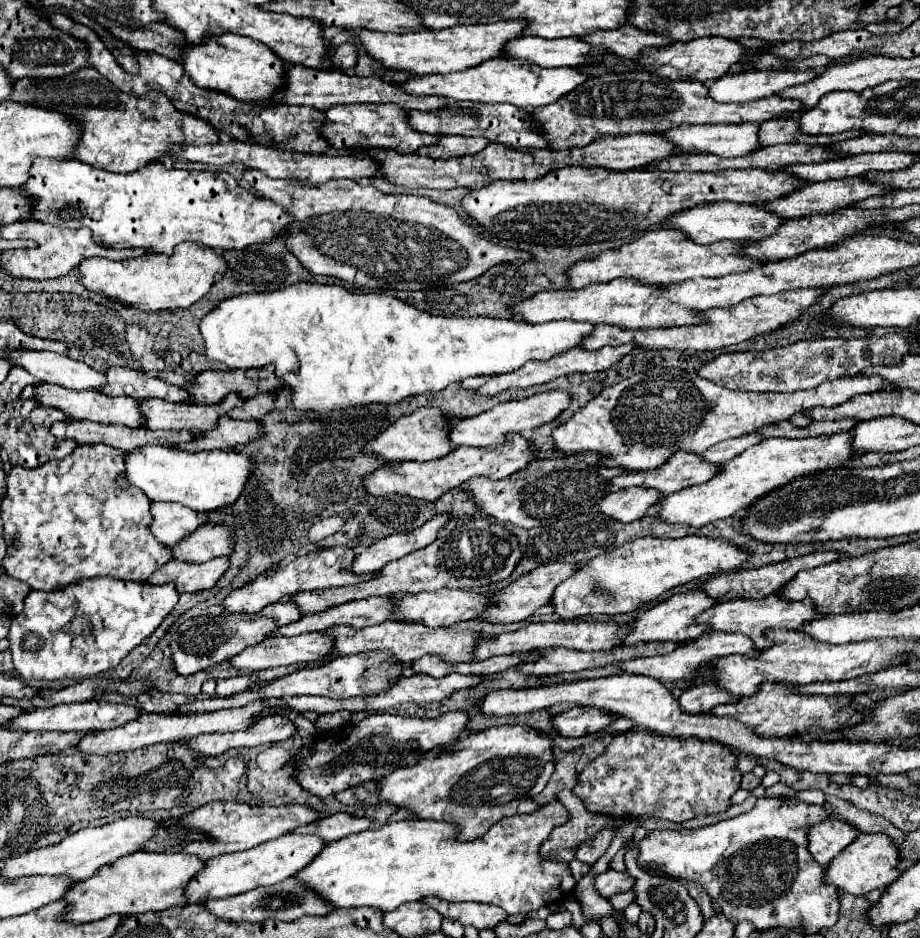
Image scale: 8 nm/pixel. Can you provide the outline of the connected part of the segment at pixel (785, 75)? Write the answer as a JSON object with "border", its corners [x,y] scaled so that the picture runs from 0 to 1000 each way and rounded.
{"border":[[[829,75],[829,77],[808,77],[797,79],[790,77],[786,83],[779,83],[771,92],[773,104],[777,109],[814,109],[823,104],[840,102],[842,98],[873,90],[890,81],[895,75],[877,75],[877,77],[842,77],[842,75]]]}

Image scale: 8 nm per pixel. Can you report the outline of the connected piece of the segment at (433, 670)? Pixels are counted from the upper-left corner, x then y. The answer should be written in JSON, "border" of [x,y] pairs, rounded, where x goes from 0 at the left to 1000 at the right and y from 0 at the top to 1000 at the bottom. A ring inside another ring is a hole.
{"border":[[[462,699],[462,701],[458,701],[458,704],[447,706],[447,714],[449,714],[451,719],[466,719],[466,721],[477,723],[477,721],[486,721],[486,719],[495,716],[497,712],[495,712],[492,708],[484,708],[484,706],[475,704],[475,701]]]}

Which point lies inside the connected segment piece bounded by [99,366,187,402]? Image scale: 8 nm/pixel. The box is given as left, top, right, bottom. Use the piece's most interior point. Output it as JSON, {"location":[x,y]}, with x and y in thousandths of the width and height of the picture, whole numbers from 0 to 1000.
{"location":[130,406]}

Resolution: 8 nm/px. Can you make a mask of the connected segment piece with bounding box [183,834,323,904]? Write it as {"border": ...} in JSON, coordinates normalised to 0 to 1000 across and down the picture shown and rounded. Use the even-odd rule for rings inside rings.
{"border":[[[310,889],[308,893],[299,893],[295,898],[288,898],[286,902],[275,902],[273,906],[264,908],[251,908],[251,910],[238,910],[234,915],[227,915],[223,919],[223,925],[203,940],[199,955],[203,964],[221,964],[223,959],[234,957],[247,957],[255,953],[264,953],[268,949],[282,947],[282,945],[295,945],[301,940],[308,940],[310,936],[318,934],[327,925],[332,925],[342,910],[351,904],[351,896],[347,891],[323,891],[323,889]]]}

